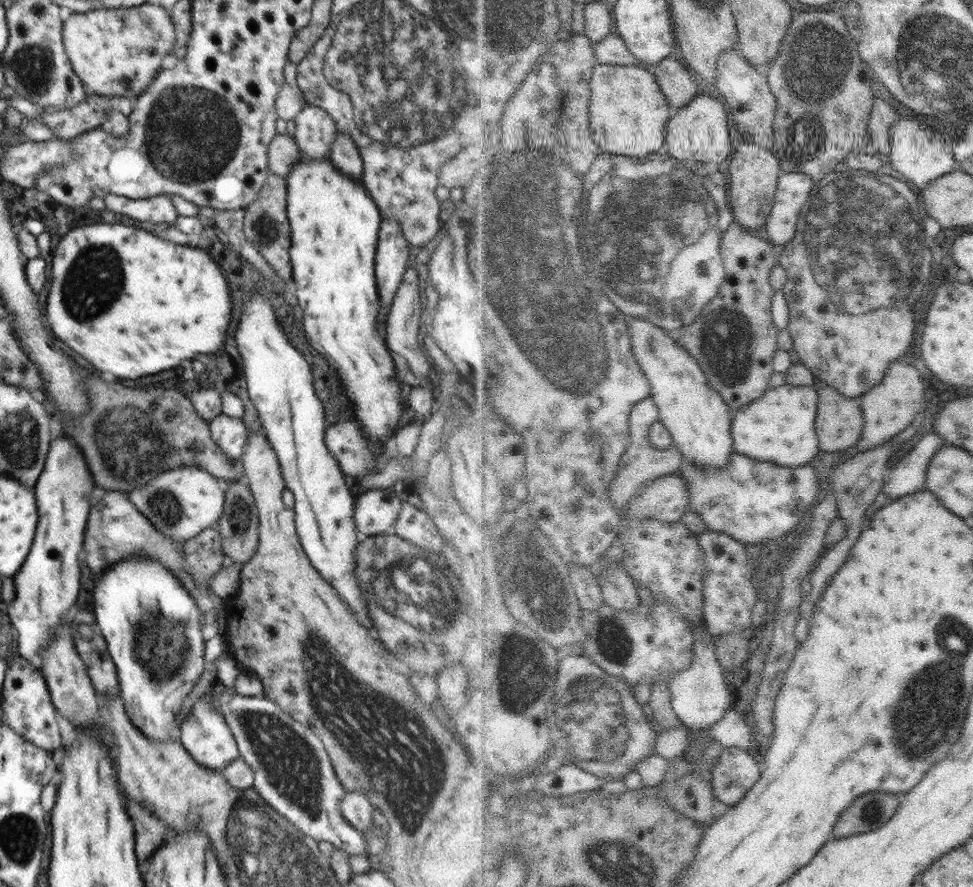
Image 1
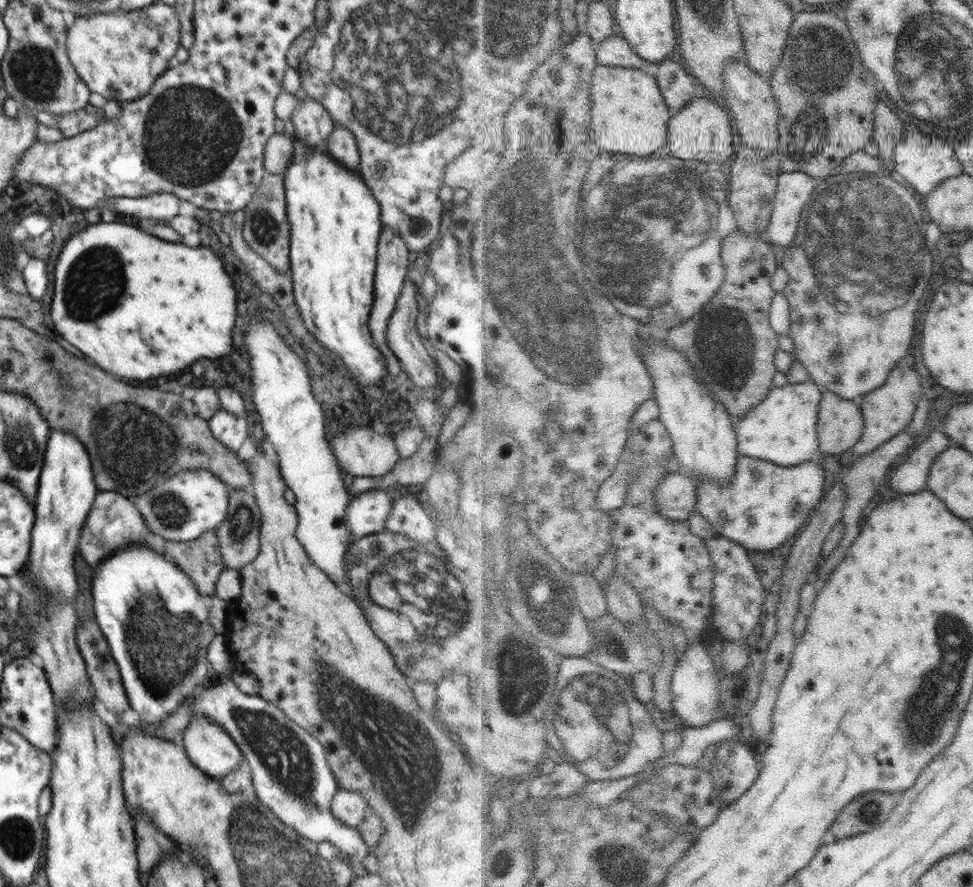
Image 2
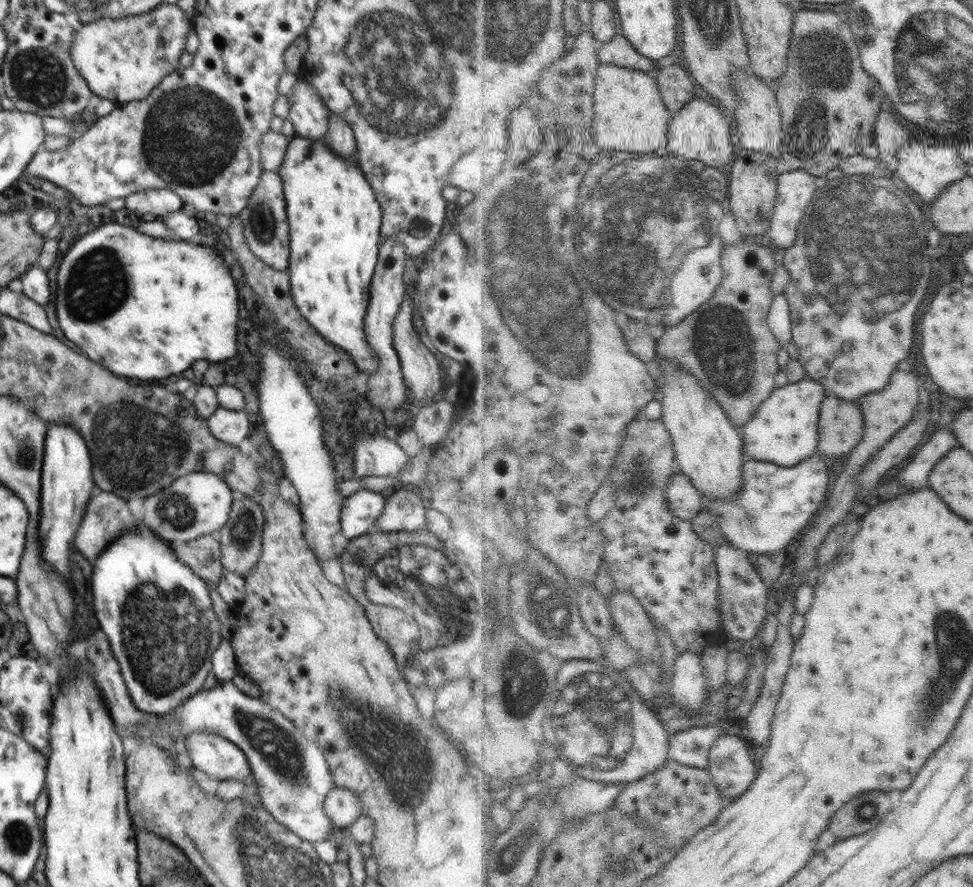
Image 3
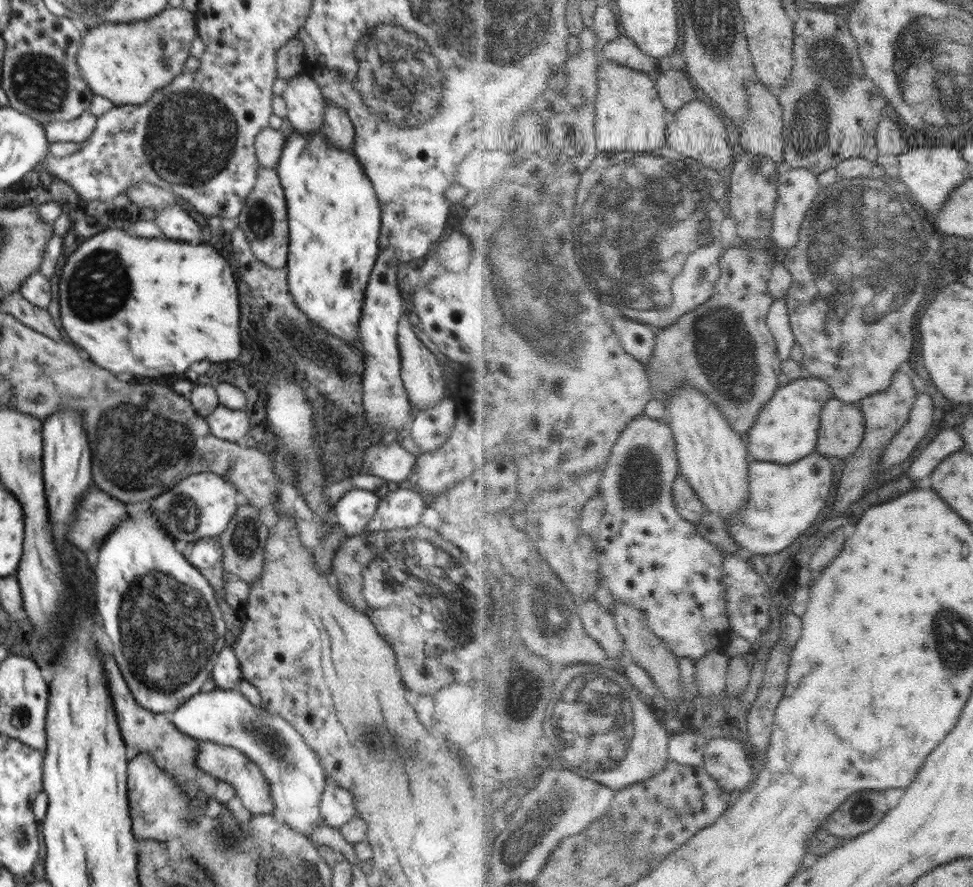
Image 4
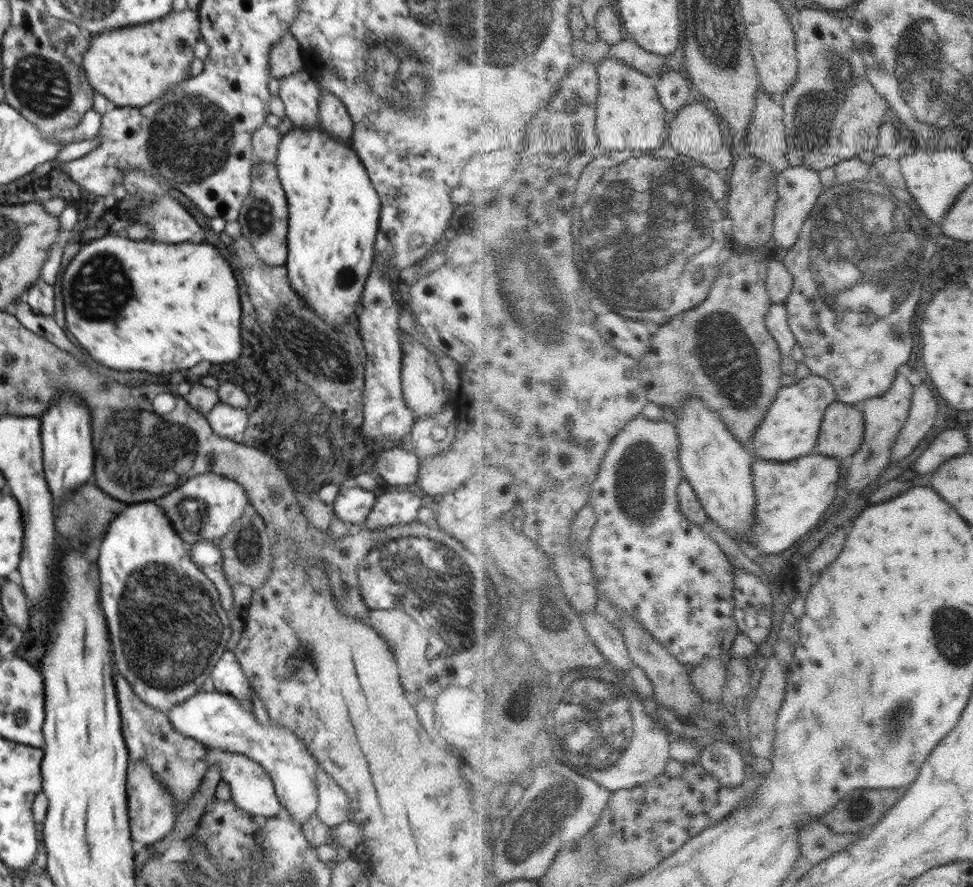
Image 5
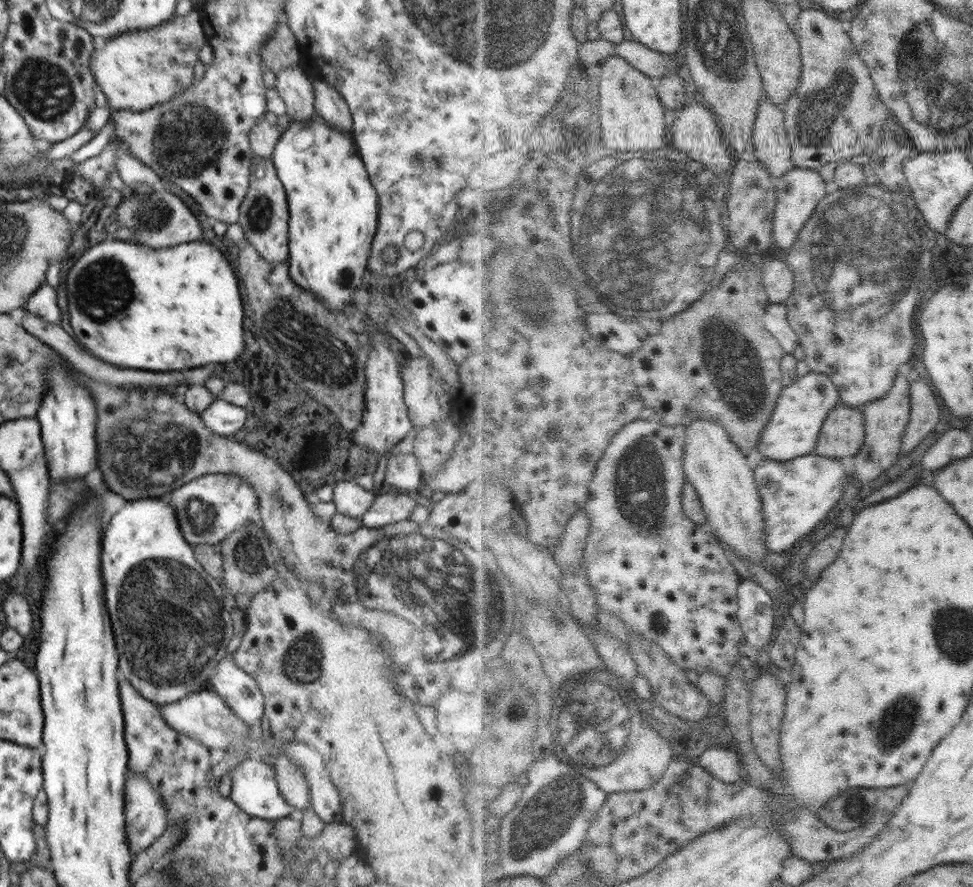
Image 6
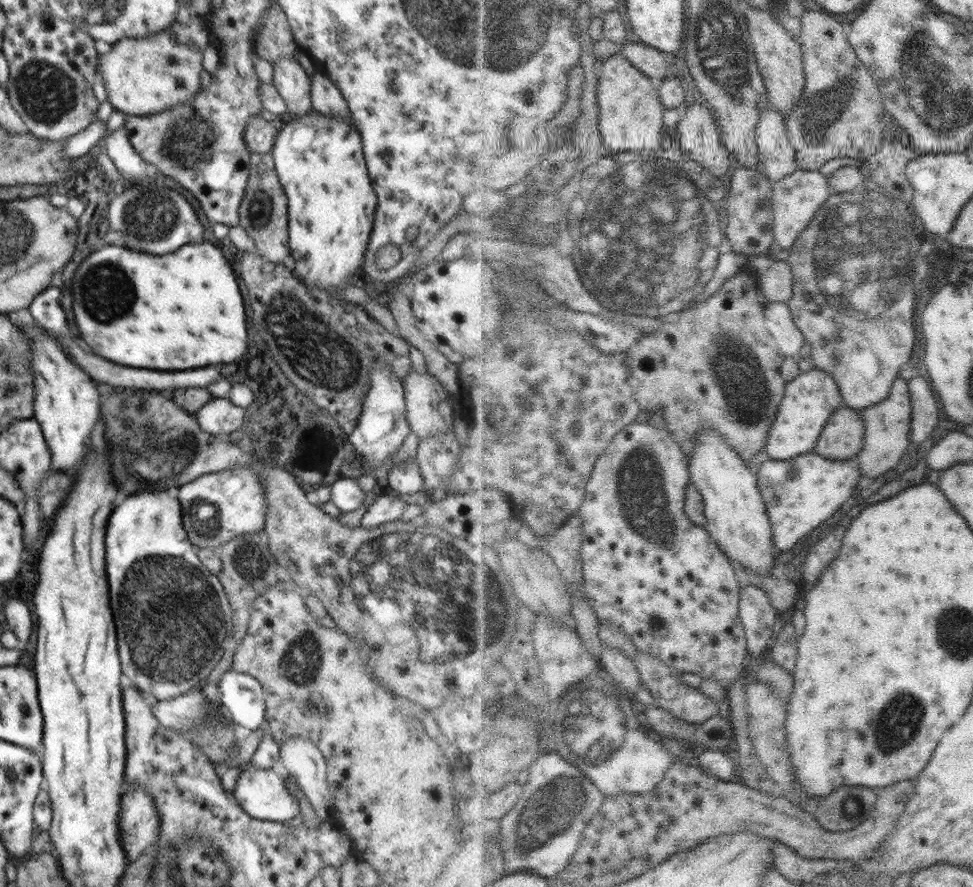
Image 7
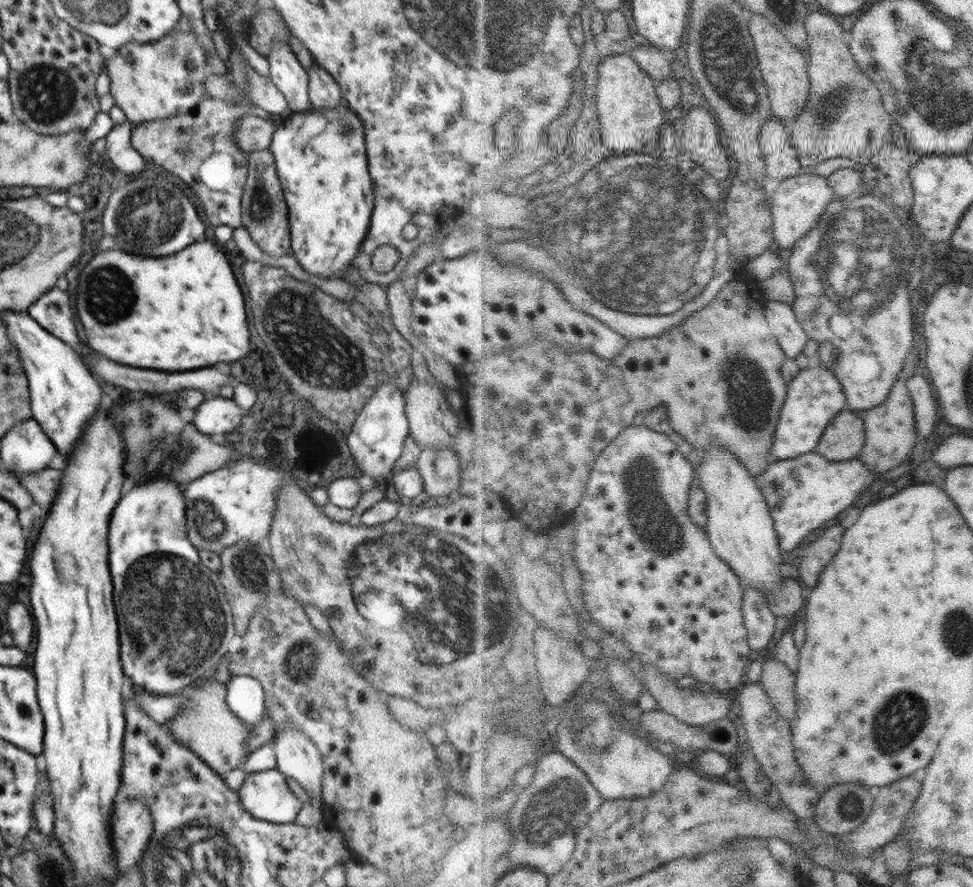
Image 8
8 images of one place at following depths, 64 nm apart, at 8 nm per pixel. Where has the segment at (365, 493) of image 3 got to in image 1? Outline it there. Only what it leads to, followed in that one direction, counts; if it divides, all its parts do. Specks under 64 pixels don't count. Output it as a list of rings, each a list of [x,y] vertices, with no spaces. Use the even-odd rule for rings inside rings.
[[[370,489],[354,504],[354,523],[361,537],[392,533],[402,501],[393,489]]]

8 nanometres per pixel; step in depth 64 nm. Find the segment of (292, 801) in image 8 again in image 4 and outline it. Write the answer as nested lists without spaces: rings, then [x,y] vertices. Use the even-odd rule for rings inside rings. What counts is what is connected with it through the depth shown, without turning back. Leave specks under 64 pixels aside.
[[[196,741],[198,744],[197,765],[205,773],[210,774],[218,781],[224,781],[231,784],[236,791],[238,798],[246,810],[251,813],[270,814],[275,809],[272,802],[270,785],[264,776],[264,773],[256,766],[243,752],[236,748],[220,745],[212,741]]]

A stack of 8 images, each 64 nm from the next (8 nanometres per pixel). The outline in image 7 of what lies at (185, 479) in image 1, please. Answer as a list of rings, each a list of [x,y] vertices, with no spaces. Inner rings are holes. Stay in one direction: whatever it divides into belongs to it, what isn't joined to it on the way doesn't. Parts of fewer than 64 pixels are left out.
[[[250,468],[224,470],[204,474],[175,489],[176,500],[182,507],[182,524],[190,542],[196,547],[218,548],[238,535],[264,533],[266,496],[258,474]]]

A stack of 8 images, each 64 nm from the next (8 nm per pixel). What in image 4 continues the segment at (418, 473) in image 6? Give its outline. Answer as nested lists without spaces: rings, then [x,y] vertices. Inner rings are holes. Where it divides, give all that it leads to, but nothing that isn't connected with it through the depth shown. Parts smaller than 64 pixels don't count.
[[[397,440],[389,444],[382,441],[363,452],[360,474],[377,476],[388,482],[400,483],[411,479],[418,459],[402,448]]]

